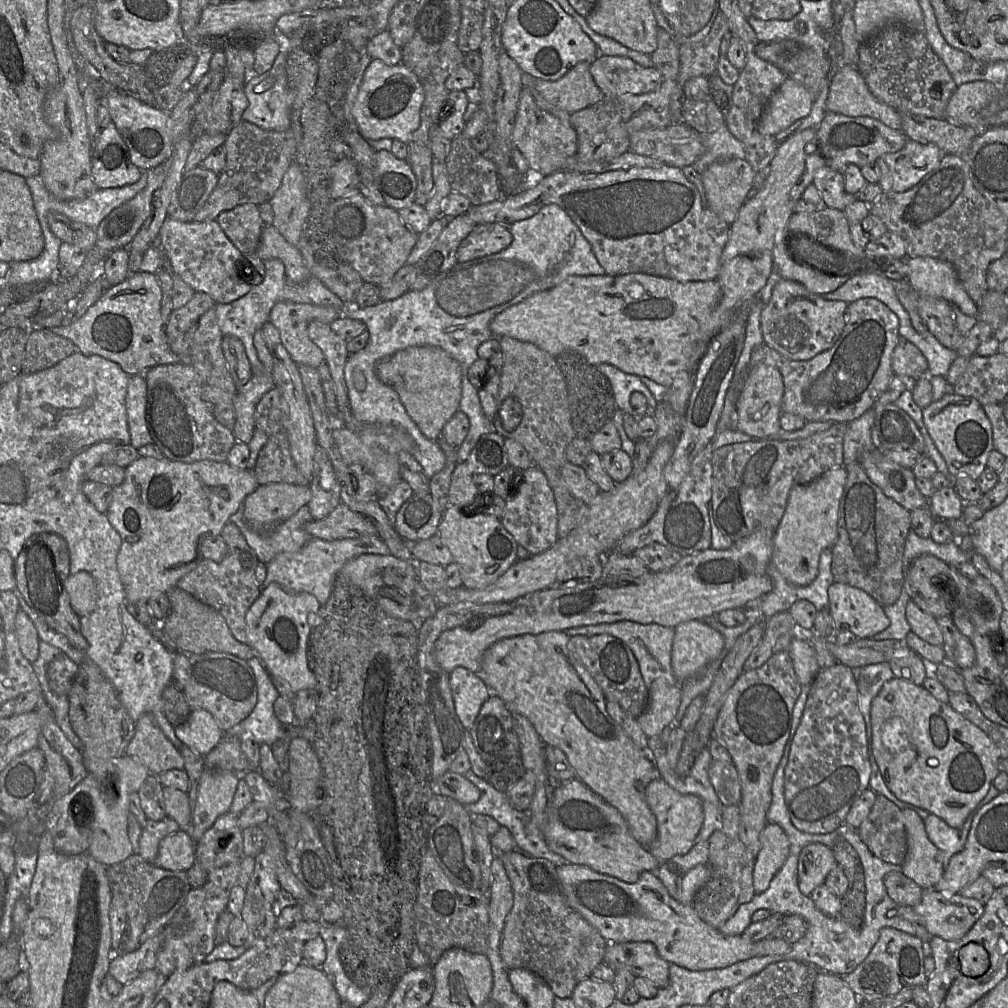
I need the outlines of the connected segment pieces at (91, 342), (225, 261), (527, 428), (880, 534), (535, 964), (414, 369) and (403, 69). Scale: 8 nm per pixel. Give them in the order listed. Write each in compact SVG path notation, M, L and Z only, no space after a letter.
M137 271L130 273L122 283L108 288L85 314L69 325L49 328L57 335L71 340L78 351L84 355L99 355L117 363L128 375L145 375L152 367L181 362L180 358L171 350L165 323L161 314L162 289L155 274Z
M167 217L160 228L159 240L172 272L195 292L205 292L216 303L227 304L250 291L252 285L244 273L244 254L229 240L216 220L181 222Z
M508 336L495 338L498 338L503 355L499 392L493 417L495 432L504 438L512 438L519 442L528 452L533 463L546 476L556 502L558 538L563 538L576 528L587 514L587 504L570 493L561 476L561 468L568 462L566 448L575 438L565 380L555 357L536 345Z
M859 461L845 466L847 480L839 505L837 540L832 553L832 574L834 581L860 588L882 606L897 601L905 584L903 552L906 537L911 529L911 511L908 511L875 485Z
M516 849L510 852L496 854L502 860L513 890L513 906L505 919L500 943L500 954L506 970L509 971L515 968L522 968L532 971L549 985L556 997L571 998L576 985L580 981L588 977L592 977L593 970L603 962L604 954L609 942L580 913L569 905L563 886L558 878L557 867L552 862L544 858L526 856L521 851Z
M410 346L381 359L375 372L398 393L408 415L426 438L437 440L442 436L442 429L458 410L461 398L461 368L455 359L436 346Z
M372 59L367 67L352 109L359 132L367 140L397 139L407 143L420 124L425 91L418 77L402 62L387 65Z

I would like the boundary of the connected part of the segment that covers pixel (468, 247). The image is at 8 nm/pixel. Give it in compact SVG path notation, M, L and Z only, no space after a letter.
M500 223L479 224L461 241L457 249L457 262L464 263L498 253L512 242L512 235Z

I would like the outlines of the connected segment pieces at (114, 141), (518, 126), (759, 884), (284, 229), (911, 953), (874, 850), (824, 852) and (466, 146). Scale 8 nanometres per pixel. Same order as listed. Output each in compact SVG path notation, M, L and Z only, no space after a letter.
M112 122L101 130L98 142L92 148L91 173L98 189L131 185L142 176L142 170L132 163L128 147Z
M527 87L520 93L511 139L513 147L522 153L529 167L539 176L559 171L568 158L576 155L578 145L572 125L563 124L556 116L539 108Z
M773 823L766 824L760 835L760 843L753 868L755 894L767 890L772 878L785 863L790 848L790 842L784 830Z
M297 163L290 165L269 203L274 213L272 226L297 246L310 210L305 177Z
M891 927L880 930L878 941L867 958L851 973L842 975L843 980L853 990L861 1002L873 1001L895 995L904 988L925 986L923 941Z
M882 794L876 795L875 803L858 832L871 853L880 860L900 866L907 852L907 835L902 810Z
M811 843L803 847L797 867L801 893L810 897L816 887L825 883L826 877L837 865L830 847L820 843Z
M463 133L451 141L446 168L451 190L467 197L472 206L502 197L495 163L476 151Z

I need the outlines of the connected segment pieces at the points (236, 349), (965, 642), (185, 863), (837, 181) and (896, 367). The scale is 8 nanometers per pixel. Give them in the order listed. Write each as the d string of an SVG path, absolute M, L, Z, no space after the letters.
M227 335L222 338L222 349L229 373L238 389L253 375L244 345L237 337Z
M951 617L936 618L943 633L946 661L957 669L966 669L975 663L976 653L970 639L961 634Z
M185 831L166 836L160 841L154 866L170 871L189 870L196 863L196 842Z
M829 166L815 172L812 184L821 194L824 205L829 208L844 211L849 204L857 199L856 195L845 191L843 173Z
M899 337L892 353L891 367L894 375L909 382L928 375L928 362L923 353L917 346L902 337Z

